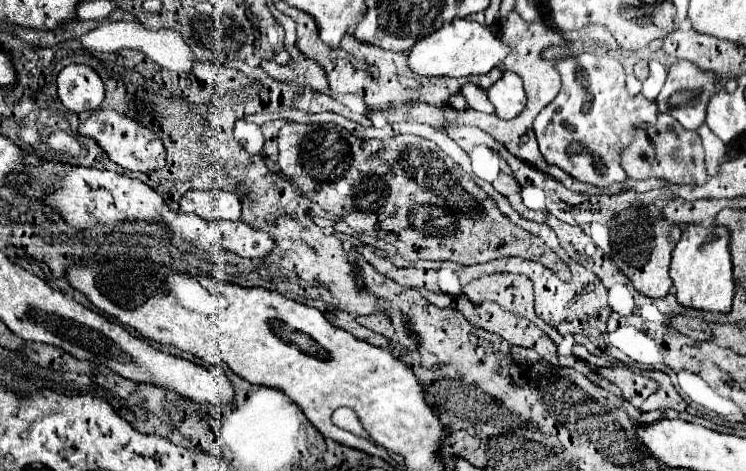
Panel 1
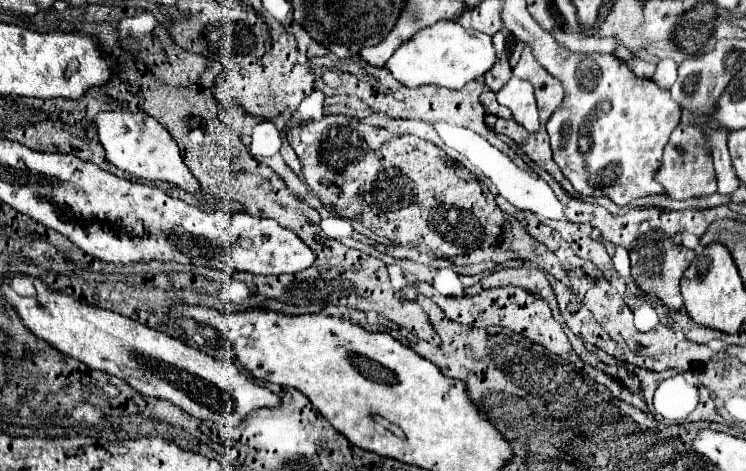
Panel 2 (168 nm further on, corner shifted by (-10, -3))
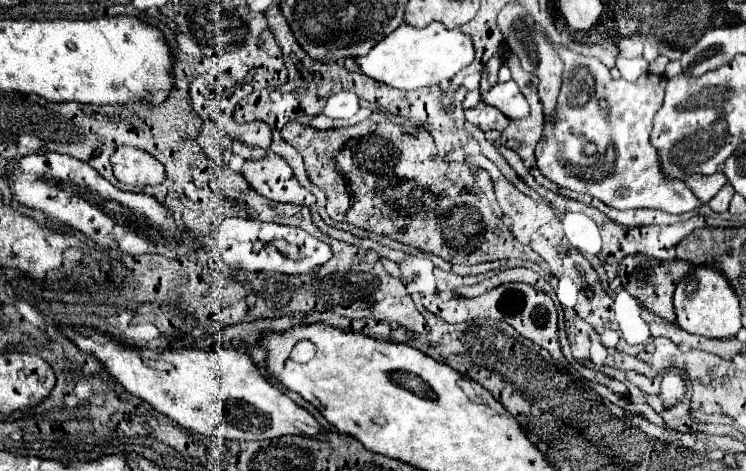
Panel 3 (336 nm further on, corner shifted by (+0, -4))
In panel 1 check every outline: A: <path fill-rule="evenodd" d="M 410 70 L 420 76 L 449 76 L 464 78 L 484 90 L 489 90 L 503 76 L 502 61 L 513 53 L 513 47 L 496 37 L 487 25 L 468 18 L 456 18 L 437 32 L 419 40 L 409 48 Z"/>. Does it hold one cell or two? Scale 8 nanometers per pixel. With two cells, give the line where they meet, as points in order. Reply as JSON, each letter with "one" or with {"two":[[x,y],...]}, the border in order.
{"A":{"two":[[501,66],[496,66],[484,74],[473,74],[467,78]]}}

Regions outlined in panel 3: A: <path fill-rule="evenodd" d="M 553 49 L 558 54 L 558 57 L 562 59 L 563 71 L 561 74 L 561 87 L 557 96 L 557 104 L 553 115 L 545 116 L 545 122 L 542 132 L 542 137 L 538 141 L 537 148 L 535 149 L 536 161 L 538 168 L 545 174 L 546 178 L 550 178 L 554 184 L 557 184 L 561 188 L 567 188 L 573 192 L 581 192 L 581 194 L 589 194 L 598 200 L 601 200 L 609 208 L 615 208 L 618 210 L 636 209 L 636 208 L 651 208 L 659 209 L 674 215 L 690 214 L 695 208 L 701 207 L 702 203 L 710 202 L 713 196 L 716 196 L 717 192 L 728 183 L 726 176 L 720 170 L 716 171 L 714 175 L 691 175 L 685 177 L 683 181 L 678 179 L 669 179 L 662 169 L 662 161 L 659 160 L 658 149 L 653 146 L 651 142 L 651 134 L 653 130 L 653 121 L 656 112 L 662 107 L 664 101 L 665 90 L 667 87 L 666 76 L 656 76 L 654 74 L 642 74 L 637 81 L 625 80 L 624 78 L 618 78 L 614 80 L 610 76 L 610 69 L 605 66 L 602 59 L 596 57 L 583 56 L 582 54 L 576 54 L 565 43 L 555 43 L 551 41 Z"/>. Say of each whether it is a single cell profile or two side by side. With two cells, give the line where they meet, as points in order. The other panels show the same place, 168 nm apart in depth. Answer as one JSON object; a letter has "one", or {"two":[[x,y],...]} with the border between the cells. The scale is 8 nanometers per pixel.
{"A":{"two":[[683,181],[692,192],[703,202]]}}

